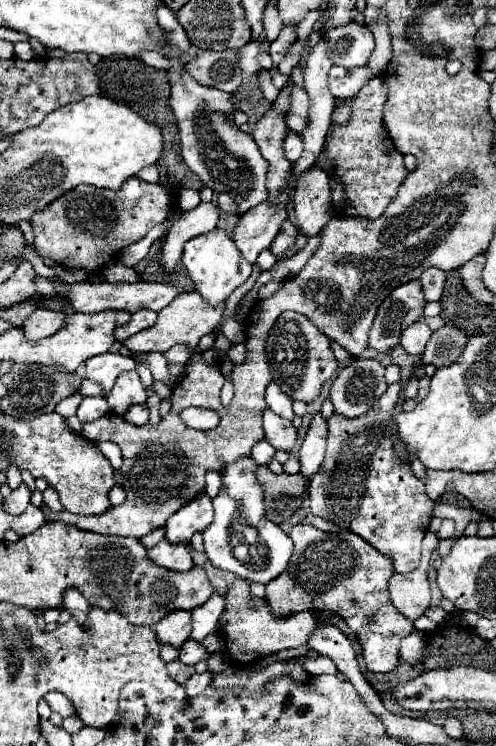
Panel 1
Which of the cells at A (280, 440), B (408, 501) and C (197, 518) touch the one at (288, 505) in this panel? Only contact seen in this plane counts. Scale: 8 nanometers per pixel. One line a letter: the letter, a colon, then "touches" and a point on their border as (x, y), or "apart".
A: apart
B: touches (306, 490)
C: apart

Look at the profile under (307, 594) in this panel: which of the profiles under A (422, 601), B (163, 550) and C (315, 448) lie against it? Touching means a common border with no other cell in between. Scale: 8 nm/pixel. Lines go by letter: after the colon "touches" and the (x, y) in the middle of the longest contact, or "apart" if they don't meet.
A: touches (393, 603)
B: apart
C: apart

